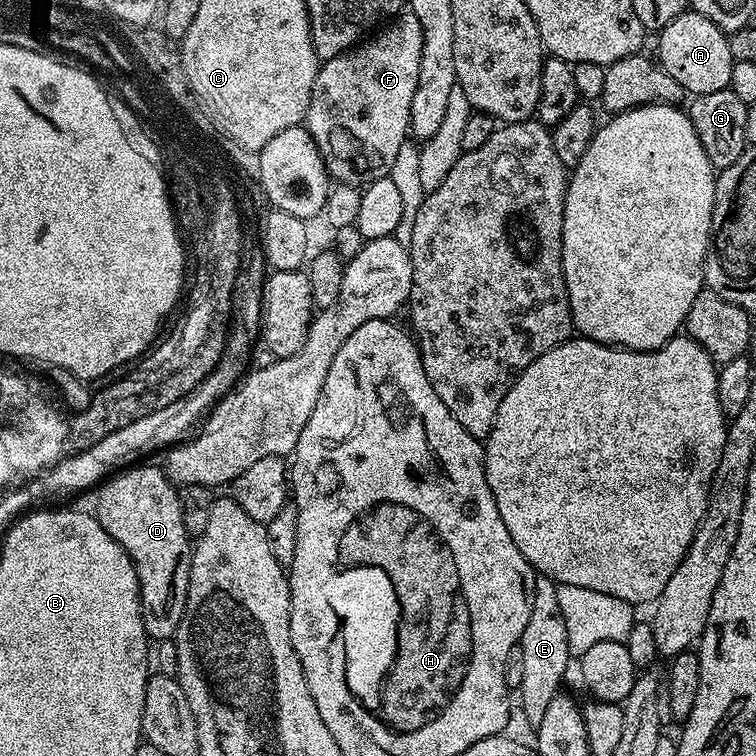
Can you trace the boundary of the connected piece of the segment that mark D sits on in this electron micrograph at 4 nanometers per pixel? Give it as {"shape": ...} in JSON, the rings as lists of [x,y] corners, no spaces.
{"shape":[[[160,466],[131,468],[99,485],[94,515],[102,530],[124,547],[136,568],[140,583],[140,617],[146,634],[153,641],[171,641],[186,610],[194,548],[182,522],[180,492],[168,479],[168,473]]]}

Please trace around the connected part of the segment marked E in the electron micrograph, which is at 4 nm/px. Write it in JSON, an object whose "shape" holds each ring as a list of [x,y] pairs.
{"shape":[[[537,577],[534,603],[531,606],[530,619],[523,631],[519,645],[522,654],[522,686],[517,690],[524,716],[531,727],[541,724],[552,698],[559,693],[562,676],[572,659],[569,650],[569,638],[566,636],[566,624],[559,609],[555,585],[545,577]]]}

